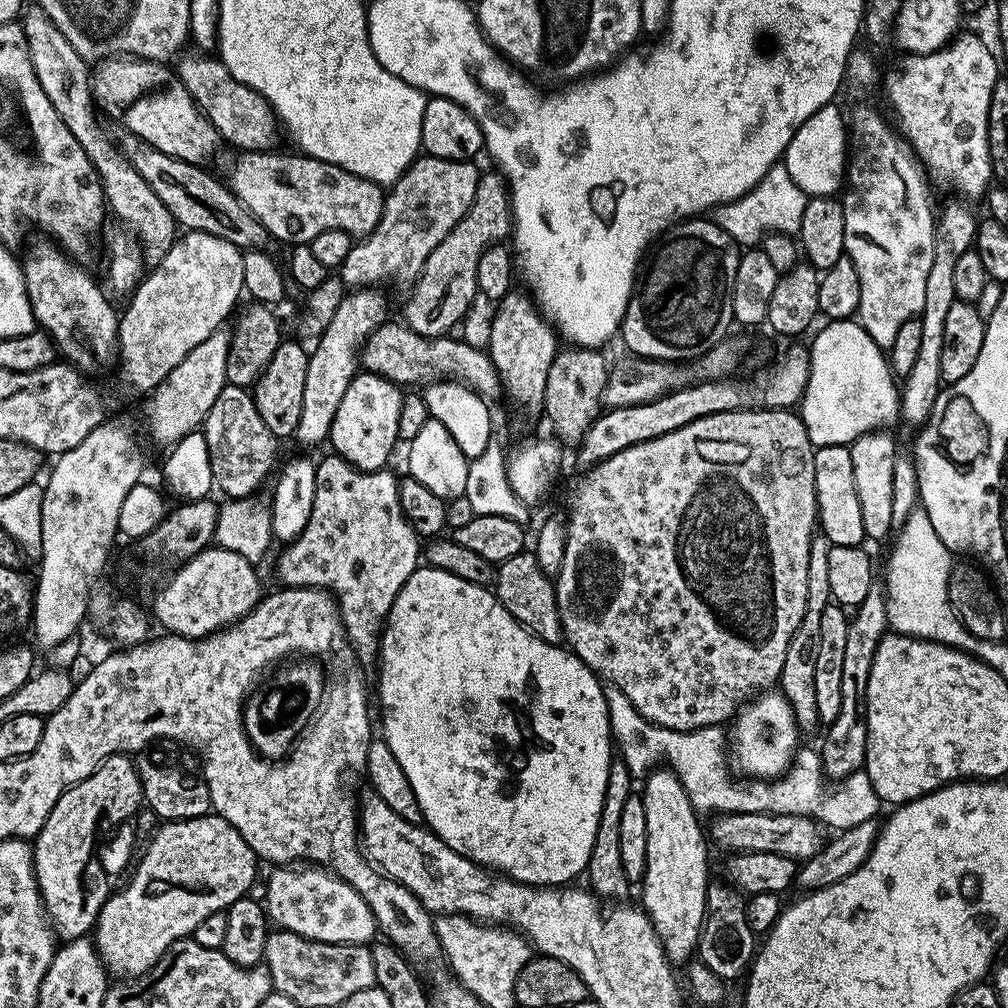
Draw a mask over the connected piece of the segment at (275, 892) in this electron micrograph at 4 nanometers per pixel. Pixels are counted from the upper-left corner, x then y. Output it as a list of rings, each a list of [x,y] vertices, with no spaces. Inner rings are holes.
[[[276,866],[271,869],[272,877],[268,880],[268,889],[262,895],[262,903],[266,909],[266,915],[277,929],[293,932],[307,940],[317,940],[318,942],[330,942],[331,944],[362,944],[371,945],[377,939],[378,929],[376,919],[370,910],[370,906],[366,906],[366,898],[362,898],[362,894],[358,894],[358,890],[354,890],[354,886],[350,886],[342,878],[338,878],[335,872],[319,866]]]

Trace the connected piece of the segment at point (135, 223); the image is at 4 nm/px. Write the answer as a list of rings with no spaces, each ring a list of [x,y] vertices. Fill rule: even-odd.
[[[39,6],[23,9],[22,27],[30,54],[30,66],[34,66],[34,74],[42,90],[46,90],[46,98],[50,98],[62,122],[66,122],[66,130],[70,130],[70,134],[78,138],[78,146],[86,150],[90,162],[96,167],[111,215],[113,212],[129,228],[125,229],[140,245],[140,254],[145,265],[161,264],[178,239],[176,219],[170,214],[170,210],[166,210],[166,206],[162,206],[162,198],[158,198],[158,194],[150,190],[146,178],[142,178],[142,174],[138,174],[138,170],[134,170],[134,166],[130,166],[128,159],[117,150],[115,139],[109,133],[107,136],[103,126],[96,121],[98,112],[92,99],[89,65],[80,57],[78,50],[74,50],[74,46],[66,42],[66,34],[62,34],[62,30],[58,30],[58,26],[50,22],[48,15]]]

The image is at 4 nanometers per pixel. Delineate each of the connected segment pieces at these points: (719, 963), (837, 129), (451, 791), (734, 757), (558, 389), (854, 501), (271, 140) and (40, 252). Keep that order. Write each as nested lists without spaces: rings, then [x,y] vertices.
[[[709,883],[704,907],[704,925],[700,928],[700,942],[698,945],[698,960],[709,967],[722,981],[731,982],[745,975],[758,951],[757,933],[750,930],[750,922],[746,922],[746,900],[739,888],[731,883]]]
[[[833,102],[822,106],[790,138],[790,146],[786,146],[782,163],[786,170],[790,170],[790,178],[798,182],[798,186],[804,195],[811,198],[814,196],[836,196],[846,184],[846,165],[848,162],[848,146],[850,132],[846,127],[846,120],[840,117],[839,103]]]
[[[427,566],[417,567],[414,574],[410,574],[410,578],[406,582],[406,586],[402,586],[402,590],[396,595],[394,606],[390,610],[387,621],[384,626],[383,633],[380,638],[380,650],[378,653],[378,665],[380,664],[380,720],[384,723],[384,732],[382,738],[390,746],[390,750],[394,753],[394,758],[398,758],[398,766],[402,766],[402,770],[406,774],[406,778],[410,778],[410,787],[414,789],[414,798],[418,798],[418,806],[424,815],[423,823],[427,825],[433,834],[442,842],[446,842],[446,846],[450,846],[450,850],[454,850],[458,854],[462,854],[468,860],[473,860],[475,864],[481,865],[489,870],[495,870],[503,875],[510,876],[512,879],[530,884],[533,886],[564,886],[572,880],[576,875],[583,873],[587,869],[590,862],[590,850],[594,850],[594,834],[598,834],[598,818],[602,814],[602,802],[606,794],[606,774],[610,770],[614,759],[614,739],[611,732],[611,724],[608,721],[607,702],[603,697],[600,689],[601,681],[596,673],[591,672],[586,665],[580,661],[567,647],[558,644],[547,644],[542,638],[533,636],[528,629],[522,627],[517,620],[510,614],[510,610],[506,610],[506,606],[502,606],[502,602],[496,596],[495,591],[483,588],[482,586],[474,586],[470,582],[466,582],[462,578],[458,578],[454,574],[450,574],[446,570],[438,570]]]
[[[765,690],[755,697],[751,702],[745,703],[735,717],[730,731],[730,760],[741,772],[744,778],[775,778],[783,776],[792,766],[796,757],[798,745],[801,743],[800,735],[802,729],[796,723],[794,710],[790,702],[784,697],[784,693],[779,690]]]
[[[568,346],[557,351],[554,362],[550,362],[550,374],[546,374],[546,394],[544,395],[543,415],[548,415],[548,420],[552,423],[555,439],[561,445],[571,446],[579,445],[581,439],[588,430],[590,430],[593,422],[602,411],[602,401],[604,399],[604,391],[606,390],[606,382],[608,381],[608,373],[610,371],[609,361],[604,361],[604,352],[595,348],[578,348]]]
[[[827,444],[814,451],[814,490],[818,526],[828,543],[838,546],[861,546],[866,537],[862,510],[858,507],[858,490],[854,490],[854,462],[847,444]]]
[[[208,54],[195,55],[179,57],[178,75],[196,105],[218,130],[221,141],[225,145],[233,144],[240,152],[266,152],[275,149],[276,139],[282,136],[282,128],[276,119],[275,110],[268,105],[268,100],[250,86],[238,82],[238,78],[234,78],[218,58]]]
[[[51,239],[36,240],[28,248],[28,253],[22,256],[26,294],[30,298],[30,310],[34,314],[37,325],[48,333],[57,353],[83,376],[97,378],[108,372],[114,362],[120,358],[120,340],[118,338],[118,312],[112,309],[110,301],[104,297],[104,292],[79,268],[79,263],[70,259],[63,248]]]

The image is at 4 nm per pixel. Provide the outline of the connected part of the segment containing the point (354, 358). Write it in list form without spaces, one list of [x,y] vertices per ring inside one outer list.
[[[379,287],[362,288],[349,291],[342,298],[342,306],[334,310],[334,318],[330,318],[330,326],[320,335],[319,340],[315,341],[308,357],[306,366],[306,387],[302,390],[302,414],[298,418],[298,426],[294,433],[294,440],[300,444],[320,444],[328,440],[328,431],[334,422],[334,414],[338,414],[338,405],[342,402],[350,382],[358,375],[358,357],[360,349],[363,348],[370,334],[378,330],[389,319],[388,300],[383,296]]]

